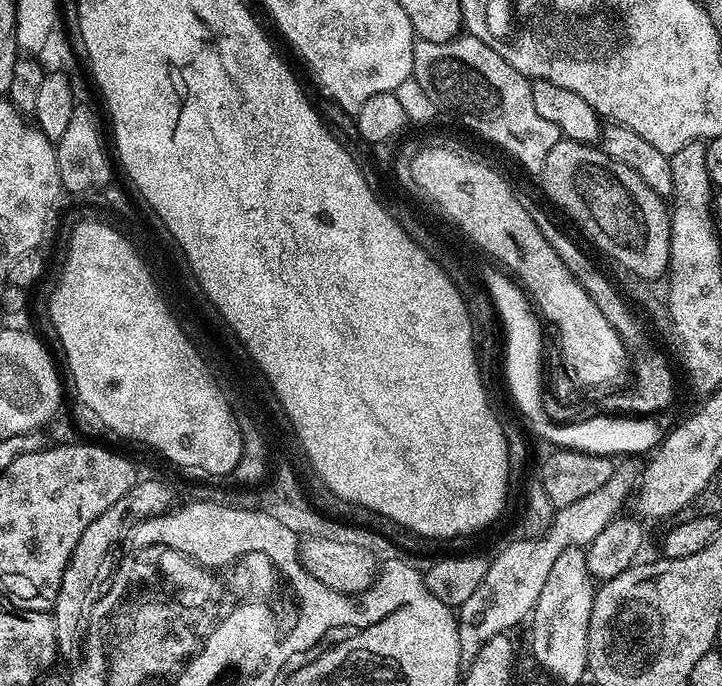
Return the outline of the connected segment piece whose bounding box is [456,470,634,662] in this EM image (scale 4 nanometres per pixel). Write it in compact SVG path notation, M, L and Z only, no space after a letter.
M613 471L610 482L602 486L594 494L586 494L586 498L578 498L578 502L570 502L570 506L555 509L552 524L542 537L521 538L512 540L496 557L491 557L486 578L482 578L478 590L466 598L466 602L458 605L456 625L458 626L458 646L461 661L470 662L490 642L490 638L511 633L515 624L529 619L532 609L538 602L542 586L553 569L558 554L568 547L583 549L612 520L617 519L625 511L624 503L629 503L634 492L634 476L628 472Z

